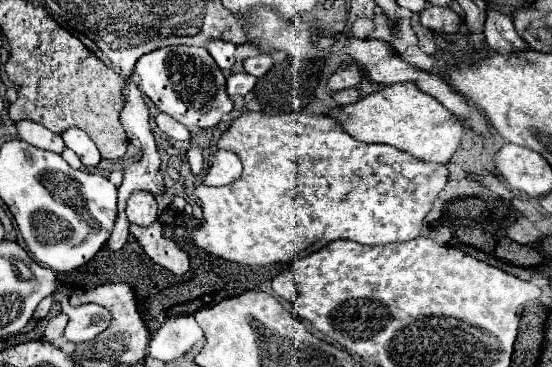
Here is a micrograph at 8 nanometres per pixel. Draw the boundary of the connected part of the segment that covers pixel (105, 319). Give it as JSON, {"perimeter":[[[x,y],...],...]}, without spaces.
{"perimeter":[[[60,292],[55,293],[54,301],[61,305],[62,312],[70,316],[64,336],[74,344],[88,342],[110,326],[110,320],[112,320],[110,312],[98,304],[82,304],[82,306],[72,307],[68,297]]]}

